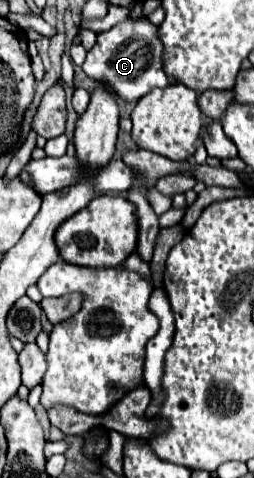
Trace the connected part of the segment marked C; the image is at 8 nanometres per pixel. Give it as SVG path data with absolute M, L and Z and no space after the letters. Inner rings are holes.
M129 19L97 35L97 43L87 53L83 71L95 81L105 79L121 99L137 101L155 87L167 87L175 83L171 77L165 75L161 55L163 55L163 45L157 39L157 27L149 23L149 19L139 19L139 21Z

